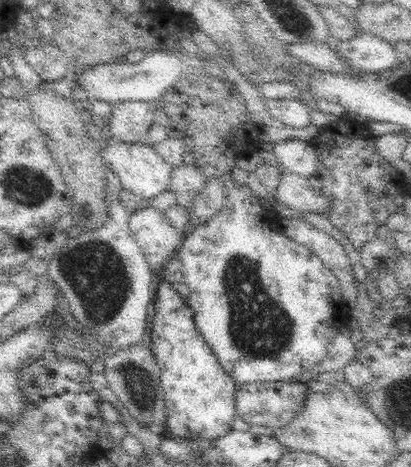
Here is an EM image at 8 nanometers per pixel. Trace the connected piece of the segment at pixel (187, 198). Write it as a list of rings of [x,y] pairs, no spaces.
[[[195,165],[172,167],[172,175],[168,188],[175,192],[179,205],[190,208],[199,191],[205,186],[208,178]]]

